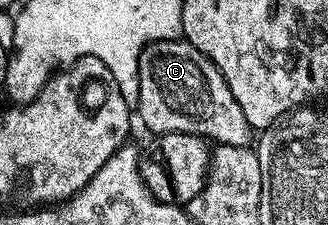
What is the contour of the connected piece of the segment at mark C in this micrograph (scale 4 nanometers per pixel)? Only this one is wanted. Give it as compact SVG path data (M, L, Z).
M153 41L146 45L137 60L137 78L139 95L135 113L141 116L142 123L153 135L190 133L217 145L241 148L254 140L255 130L247 123L247 115L243 115L223 75L188 41Z

